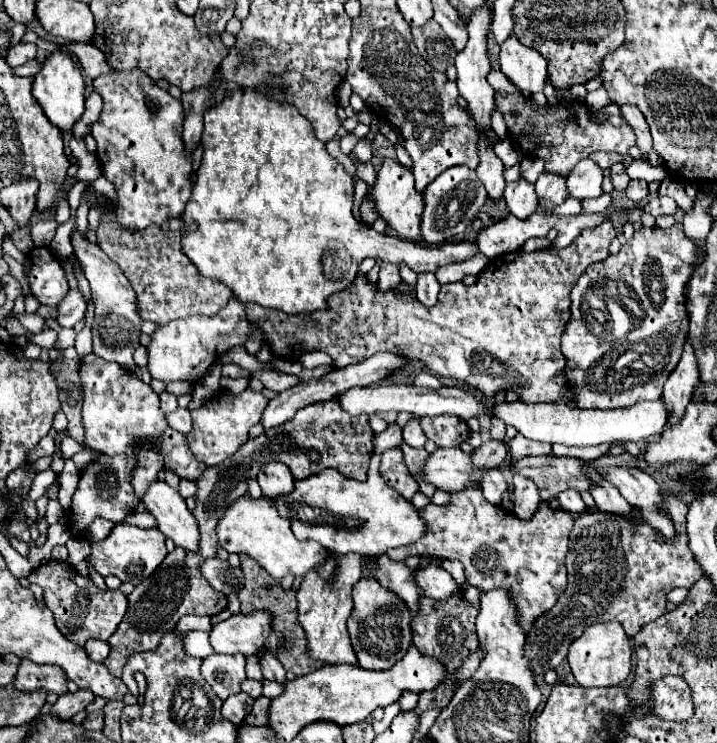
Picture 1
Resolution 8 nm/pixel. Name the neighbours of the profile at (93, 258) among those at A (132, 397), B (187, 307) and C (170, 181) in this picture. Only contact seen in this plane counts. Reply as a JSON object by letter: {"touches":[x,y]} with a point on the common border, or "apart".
{"A":{"touches":[112,361]},"B":{"touches":[124,276]},"C":"apart"}

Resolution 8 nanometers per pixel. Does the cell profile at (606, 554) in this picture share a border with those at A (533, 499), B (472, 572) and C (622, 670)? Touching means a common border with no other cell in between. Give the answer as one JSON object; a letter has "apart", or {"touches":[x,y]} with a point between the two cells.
{"A":"apart","B":{"touches":[566,576]},"C":{"touches":[594,624]}}

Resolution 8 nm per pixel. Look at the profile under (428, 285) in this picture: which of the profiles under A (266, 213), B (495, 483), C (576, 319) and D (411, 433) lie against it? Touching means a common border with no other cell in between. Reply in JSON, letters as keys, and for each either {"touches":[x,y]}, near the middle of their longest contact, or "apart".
{"A":{"touches":[427,272]},"B":"apart","C":"apart","D":"apart"}

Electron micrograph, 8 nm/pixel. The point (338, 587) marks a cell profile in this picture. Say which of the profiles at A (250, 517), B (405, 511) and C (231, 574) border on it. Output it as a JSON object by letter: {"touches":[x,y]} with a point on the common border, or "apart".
{"A":{"touches":[320,576]},"B":{"touches":[350,552]},"C":"apart"}

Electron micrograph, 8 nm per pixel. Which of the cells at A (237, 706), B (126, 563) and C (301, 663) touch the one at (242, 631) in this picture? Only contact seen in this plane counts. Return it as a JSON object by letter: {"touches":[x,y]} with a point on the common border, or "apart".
{"A":"apart","B":"apart","C":{"touches":[259,610]}}

